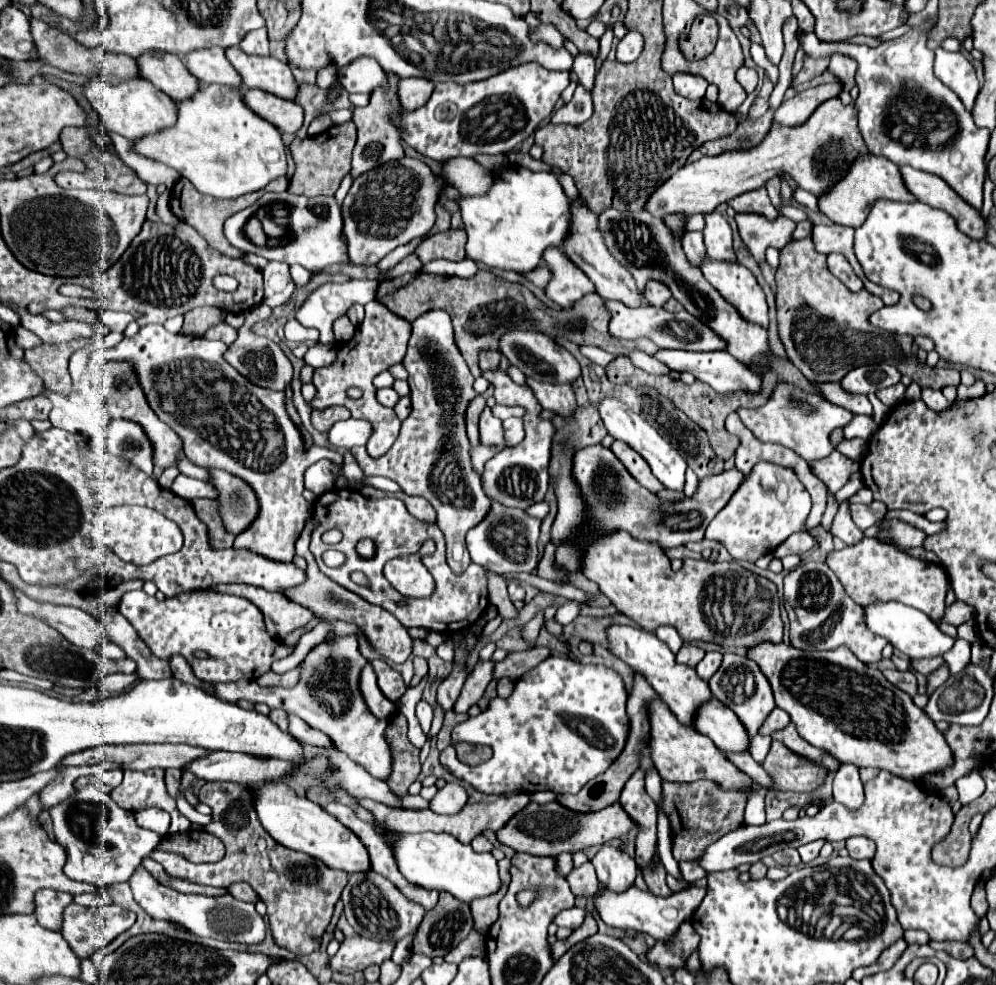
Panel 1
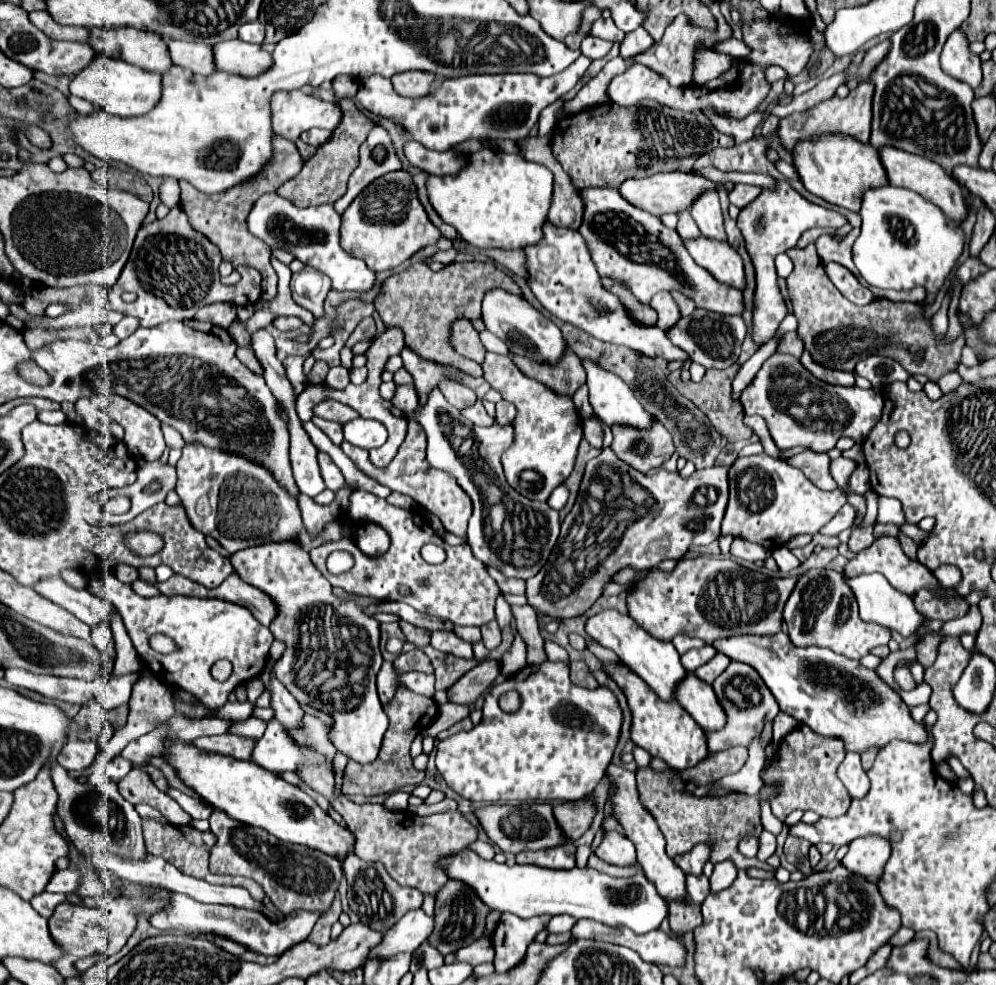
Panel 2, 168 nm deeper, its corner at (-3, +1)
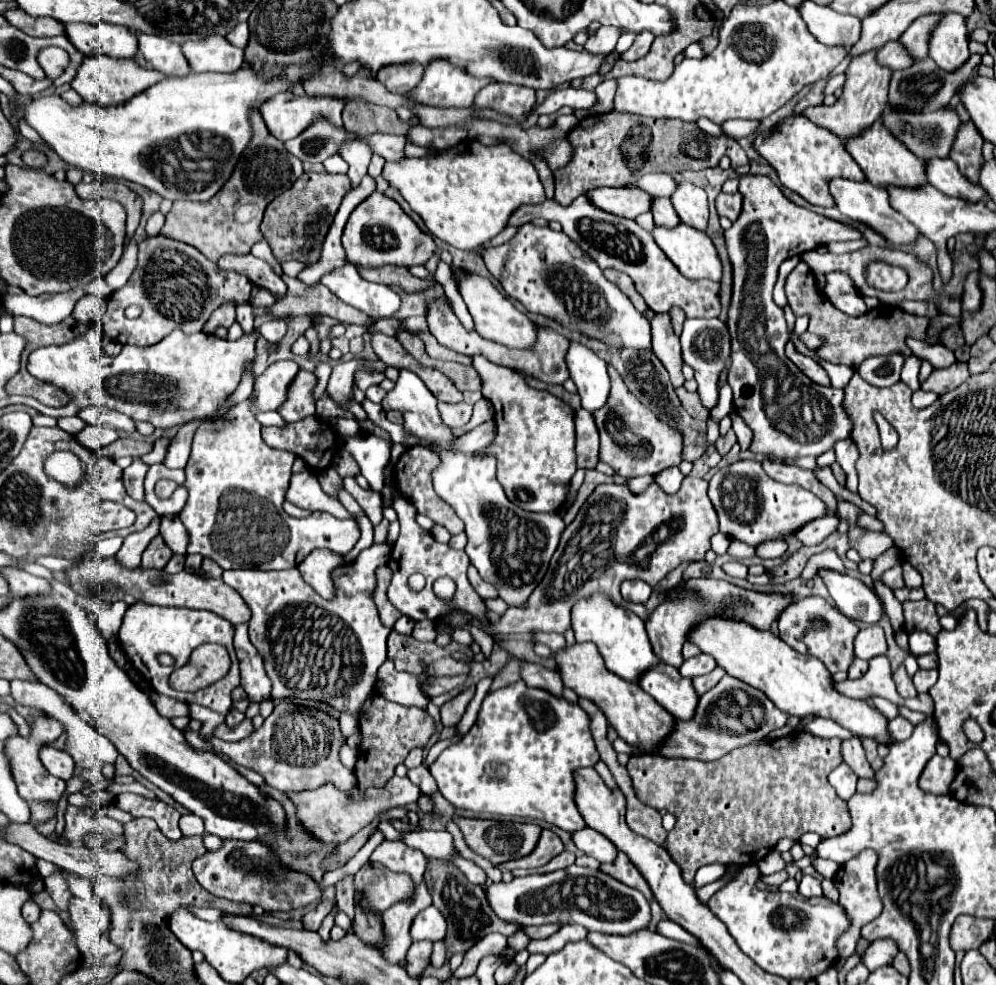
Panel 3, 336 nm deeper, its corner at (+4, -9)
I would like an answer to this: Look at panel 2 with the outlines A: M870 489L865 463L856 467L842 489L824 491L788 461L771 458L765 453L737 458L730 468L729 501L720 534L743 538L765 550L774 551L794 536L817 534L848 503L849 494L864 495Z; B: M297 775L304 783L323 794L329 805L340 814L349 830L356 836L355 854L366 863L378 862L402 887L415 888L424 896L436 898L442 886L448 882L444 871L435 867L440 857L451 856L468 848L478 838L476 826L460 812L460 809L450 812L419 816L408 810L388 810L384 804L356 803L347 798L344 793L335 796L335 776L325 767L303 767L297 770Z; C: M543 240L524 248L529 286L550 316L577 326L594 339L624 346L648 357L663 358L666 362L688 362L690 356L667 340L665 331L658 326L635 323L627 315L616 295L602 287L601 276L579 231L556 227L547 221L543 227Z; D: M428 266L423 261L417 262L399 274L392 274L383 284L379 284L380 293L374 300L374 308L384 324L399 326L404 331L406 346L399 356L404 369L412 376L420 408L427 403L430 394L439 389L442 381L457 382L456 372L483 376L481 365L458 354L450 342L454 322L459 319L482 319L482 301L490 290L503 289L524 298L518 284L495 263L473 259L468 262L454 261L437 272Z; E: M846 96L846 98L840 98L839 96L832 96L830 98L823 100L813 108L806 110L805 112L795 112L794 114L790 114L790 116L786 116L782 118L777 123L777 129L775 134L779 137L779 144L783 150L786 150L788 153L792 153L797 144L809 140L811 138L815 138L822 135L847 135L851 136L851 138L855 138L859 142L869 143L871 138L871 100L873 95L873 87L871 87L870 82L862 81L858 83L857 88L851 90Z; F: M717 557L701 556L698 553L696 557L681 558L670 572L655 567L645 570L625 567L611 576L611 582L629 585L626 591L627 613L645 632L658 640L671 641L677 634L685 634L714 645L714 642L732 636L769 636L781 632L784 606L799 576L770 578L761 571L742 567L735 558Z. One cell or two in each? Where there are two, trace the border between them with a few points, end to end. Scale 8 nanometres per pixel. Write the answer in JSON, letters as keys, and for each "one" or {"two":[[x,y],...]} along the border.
{"A":"one","B":"one","C":"one","D":{"two":[[406,345],[409,345],[424,356],[449,362],[459,370]]},"E":"one","F":"one"}

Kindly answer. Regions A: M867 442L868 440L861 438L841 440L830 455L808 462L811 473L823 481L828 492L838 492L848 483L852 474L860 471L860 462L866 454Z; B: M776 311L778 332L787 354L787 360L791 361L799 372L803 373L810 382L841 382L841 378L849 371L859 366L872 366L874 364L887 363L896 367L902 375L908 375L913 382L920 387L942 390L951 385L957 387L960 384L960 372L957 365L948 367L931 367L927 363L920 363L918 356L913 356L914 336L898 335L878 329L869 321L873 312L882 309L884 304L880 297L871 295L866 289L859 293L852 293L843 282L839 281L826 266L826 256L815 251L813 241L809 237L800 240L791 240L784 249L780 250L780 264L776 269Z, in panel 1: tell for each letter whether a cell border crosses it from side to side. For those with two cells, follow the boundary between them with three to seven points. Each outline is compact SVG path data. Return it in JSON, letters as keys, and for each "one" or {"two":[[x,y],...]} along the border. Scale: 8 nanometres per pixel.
{"A":{"two":[[835,449],[848,458],[856,459],[859,462]]},"B":"one"}

